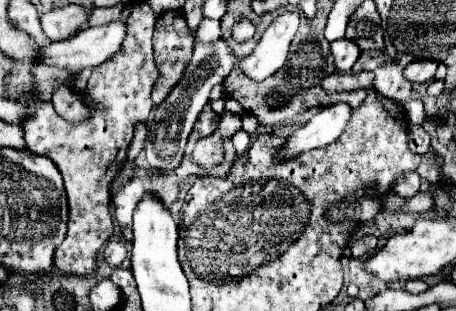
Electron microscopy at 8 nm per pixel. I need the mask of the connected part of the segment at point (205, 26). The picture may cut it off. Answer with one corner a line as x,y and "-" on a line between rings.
203,18
201,24
199,24
199,42
203,44
209,44
213,40
219,40
221,38
221,28
219,28
219,22
211,20
211,18

